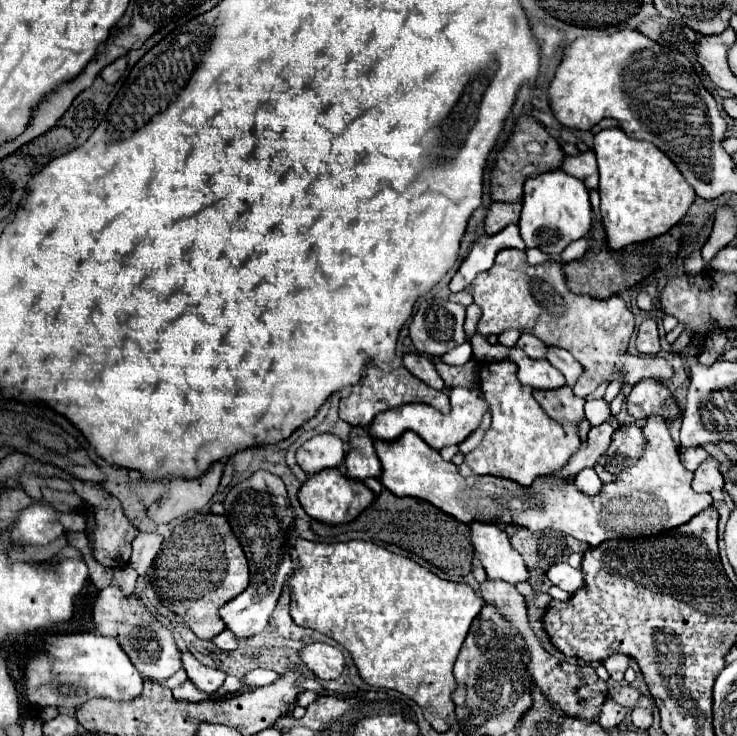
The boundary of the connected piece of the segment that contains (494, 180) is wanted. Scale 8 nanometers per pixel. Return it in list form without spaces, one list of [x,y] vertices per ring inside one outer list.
[[[519,116],[505,148],[497,156],[491,170],[491,198],[495,202],[521,202],[523,200],[523,182],[531,176],[557,170],[565,158],[561,146],[533,116]]]

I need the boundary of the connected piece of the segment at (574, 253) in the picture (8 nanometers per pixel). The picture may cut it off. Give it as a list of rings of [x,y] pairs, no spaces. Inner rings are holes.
[[[581,238],[581,240],[575,240],[573,244],[569,244],[561,254],[551,254],[549,258],[555,260],[555,262],[563,262],[565,264],[565,262],[581,258],[585,252],[587,252],[587,240]]]

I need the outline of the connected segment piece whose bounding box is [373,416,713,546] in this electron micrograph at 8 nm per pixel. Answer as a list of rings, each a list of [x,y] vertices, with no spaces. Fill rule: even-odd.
[[[651,416],[643,428],[645,436],[645,450],[637,464],[625,468],[619,476],[617,482],[605,484],[605,488],[597,496],[583,496],[573,482],[551,482],[547,476],[537,478],[529,488],[519,486],[517,482],[497,478],[497,476],[475,476],[475,478],[463,478],[453,462],[447,462],[441,458],[437,450],[427,446],[415,432],[407,430],[403,432],[397,440],[387,442],[387,440],[375,440],[375,452],[381,462],[381,474],[379,482],[391,490],[395,496],[413,496],[431,502],[439,510],[447,512],[449,516],[469,524],[469,522],[493,522],[493,524],[517,524],[523,526],[531,532],[541,532],[541,530],[557,530],[563,534],[569,534],[577,540],[587,542],[589,546],[599,546],[603,540],[609,538],[639,538],[639,536],[653,536],[663,530],[677,528],[681,524],[687,524],[693,516],[703,512],[713,504],[711,494],[697,494],[691,488],[693,472],[685,470],[683,464],[679,462],[679,448],[669,436],[669,430],[665,426],[665,420],[661,416]]]

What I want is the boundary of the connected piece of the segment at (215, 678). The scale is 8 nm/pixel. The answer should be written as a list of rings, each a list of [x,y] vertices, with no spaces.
[[[185,648],[181,650],[181,662],[183,662],[183,668],[189,676],[189,680],[195,684],[197,690],[205,692],[205,694],[215,694],[223,682],[225,682],[225,672],[221,670],[215,670],[215,668],[207,668],[203,664],[199,664],[191,652],[187,652]]]

